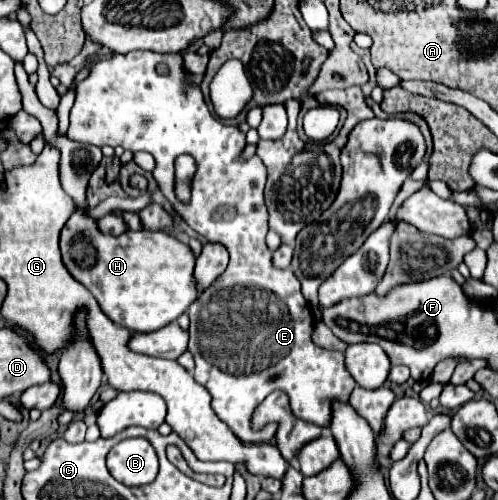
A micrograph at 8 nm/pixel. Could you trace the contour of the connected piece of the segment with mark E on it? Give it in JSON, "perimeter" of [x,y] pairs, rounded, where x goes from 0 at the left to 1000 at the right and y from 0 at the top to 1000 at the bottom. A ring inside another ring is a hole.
{"perimeter":[[[273,100],[257,108],[233,108],[217,120],[197,120],[177,156],[153,168],[153,200],[141,220],[141,280],[173,284],[189,292],[245,292],[265,304],[301,304],[313,320],[309,356],[325,388],[345,408],[349,424],[414,484],[450,488],[462,508],[458,536],[438,560],[414,576],[394,604],[378,616],[382,632],[382,704],[390,708],[390,756],[426,792],[426,816],[434,832],[458,848],[458,856],[490,880],[490,888],[538,884],[554,868],[554,848],[534,848],[530,860],[510,864],[502,856],[506,820],[550,780],[570,780],[582,796],[586,828],[602,840],[627,844],[635,852],[659,856],[667,836],[667,800],[699,804],[707,776],[715,772],[707,752],[691,736],[691,704],[647,700],[622,680],[631,636],[622,608],[602,584],[602,564],[586,540],[546,536],[546,504],[538,500],[530,476],[538,464],[538,424],[530,412],[530,368],[534,336],[522,316],[486,316],[494,292],[494,272],[474,252],[454,252],[430,236],[406,196],[402,176],[378,172],[369,164],[369,128],[361,108],[313,108],[297,100]],[[333,128],[337,148],[317,148],[313,132]],[[361,308],[382,308],[394,316],[398,344],[390,352],[386,400],[365,408],[349,392],[349,316]],[[558,748],[554,760],[542,760]]]}

